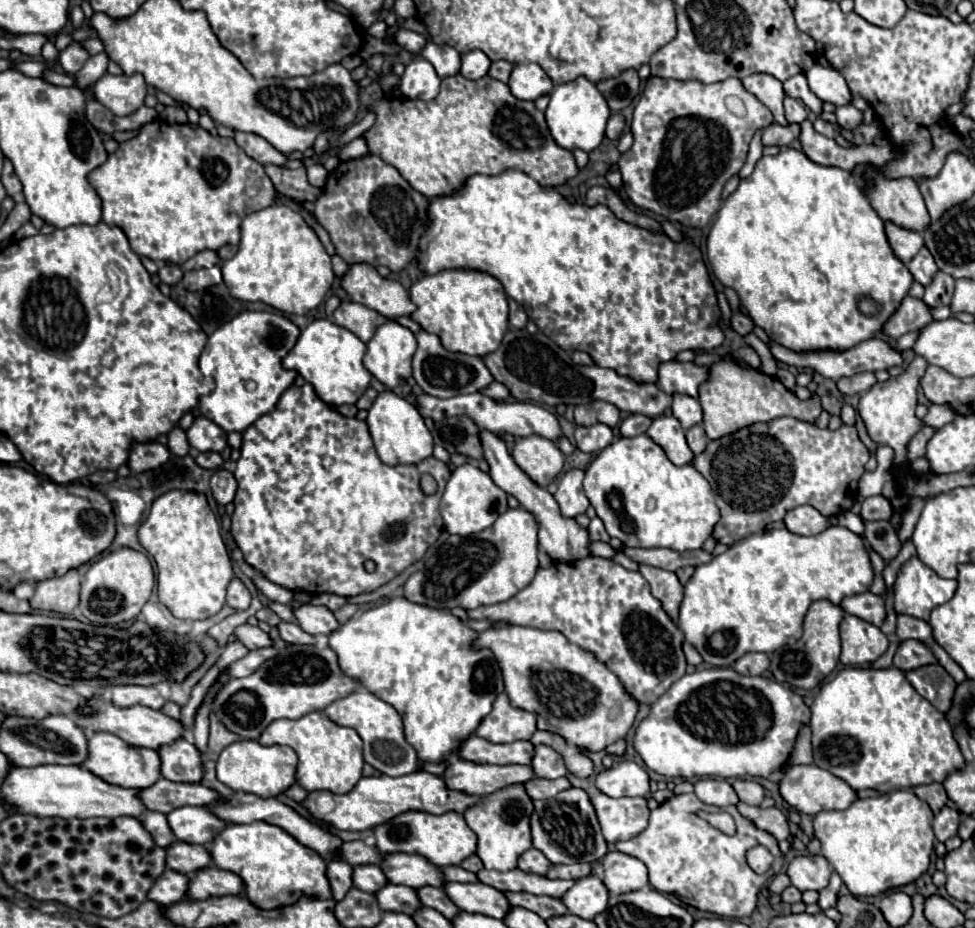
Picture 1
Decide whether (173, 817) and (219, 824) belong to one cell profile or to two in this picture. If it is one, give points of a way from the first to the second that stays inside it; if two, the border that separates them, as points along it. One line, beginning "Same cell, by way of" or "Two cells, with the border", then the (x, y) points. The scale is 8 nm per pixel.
Same cell, by way of (177, 814)

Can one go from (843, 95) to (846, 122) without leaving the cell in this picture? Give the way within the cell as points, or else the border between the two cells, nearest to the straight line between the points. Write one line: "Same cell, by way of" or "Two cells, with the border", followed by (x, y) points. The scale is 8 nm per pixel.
Two cells, with the border (836, 108), (851, 104), (854, 105), (857, 109), (859, 109), (859, 111), (864, 112)

